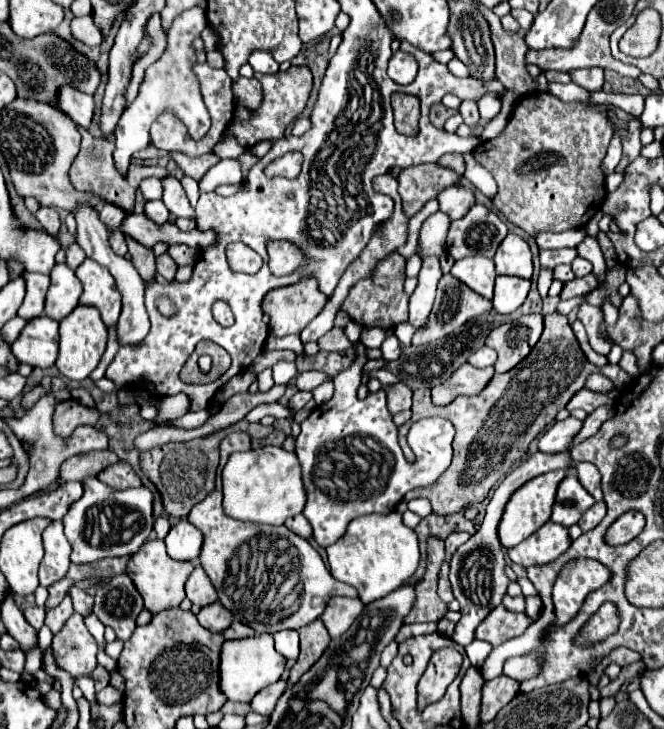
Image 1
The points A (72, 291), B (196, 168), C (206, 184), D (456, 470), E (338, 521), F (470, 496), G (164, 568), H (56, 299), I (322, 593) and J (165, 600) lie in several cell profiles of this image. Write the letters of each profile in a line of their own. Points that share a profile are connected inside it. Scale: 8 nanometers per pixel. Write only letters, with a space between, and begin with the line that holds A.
A H
B
C
D F
E
G J
I

